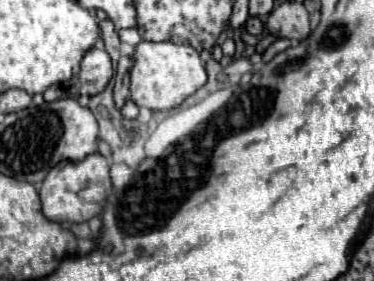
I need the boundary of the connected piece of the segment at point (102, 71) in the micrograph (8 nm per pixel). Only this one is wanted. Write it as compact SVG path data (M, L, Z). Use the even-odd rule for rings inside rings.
M92 47L92 49L84 55L84 59L82 59L80 73L78 73L78 77L74 77L72 87L76 87L76 91L78 91L78 85L80 85L80 91L92 97L92 95L102 93L102 91L106 89L106 85L110 83L110 79L112 79L112 63L110 63L108 53L106 53L102 47Z

